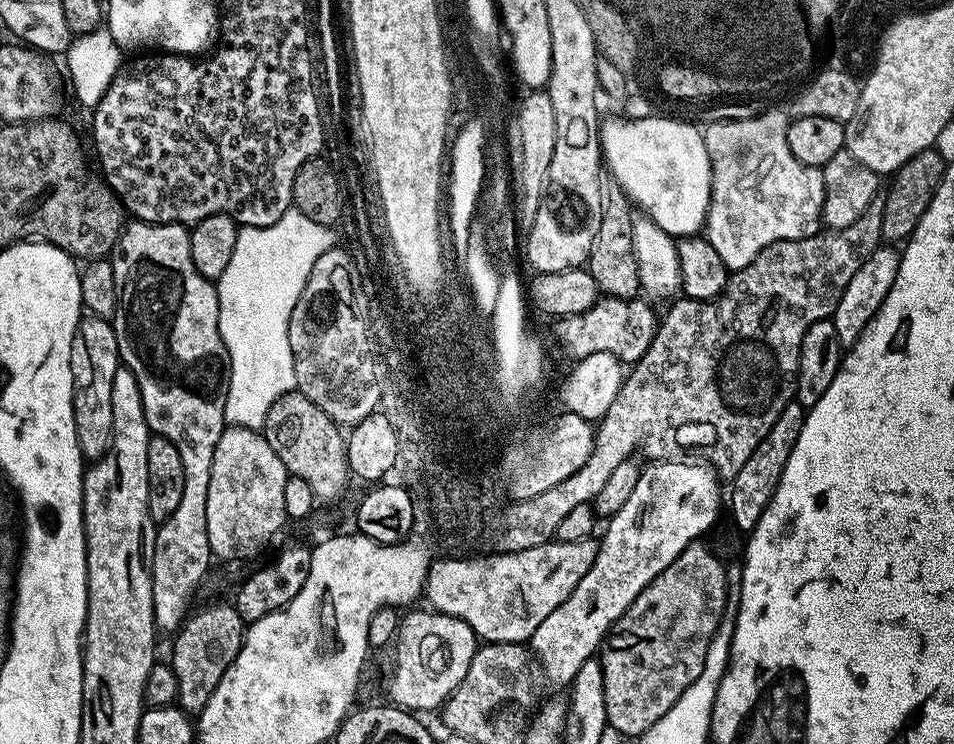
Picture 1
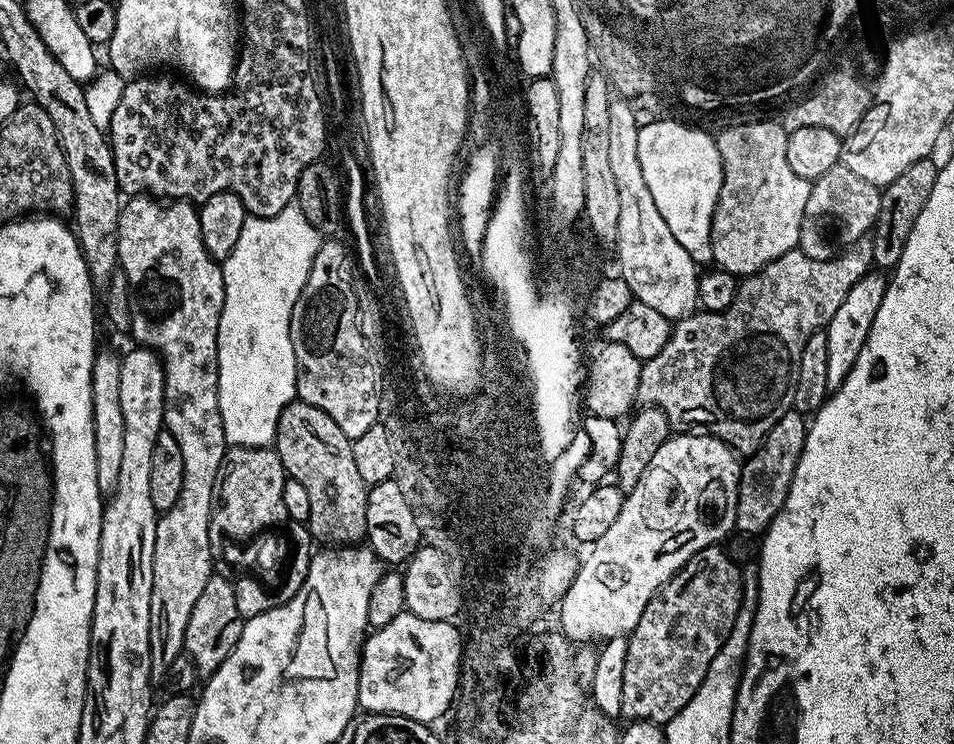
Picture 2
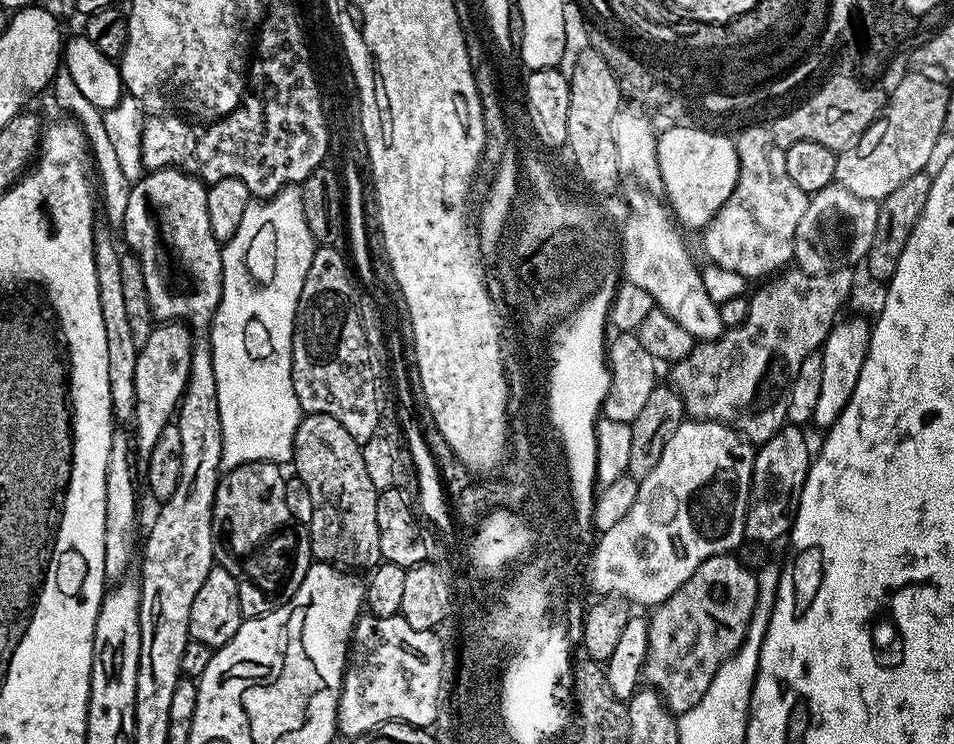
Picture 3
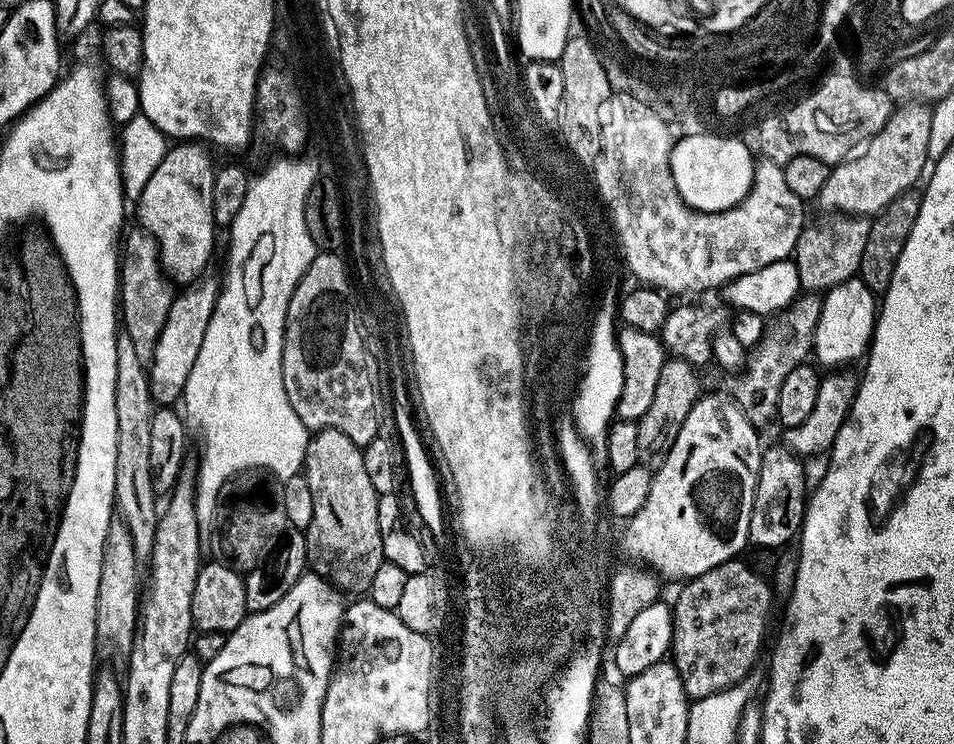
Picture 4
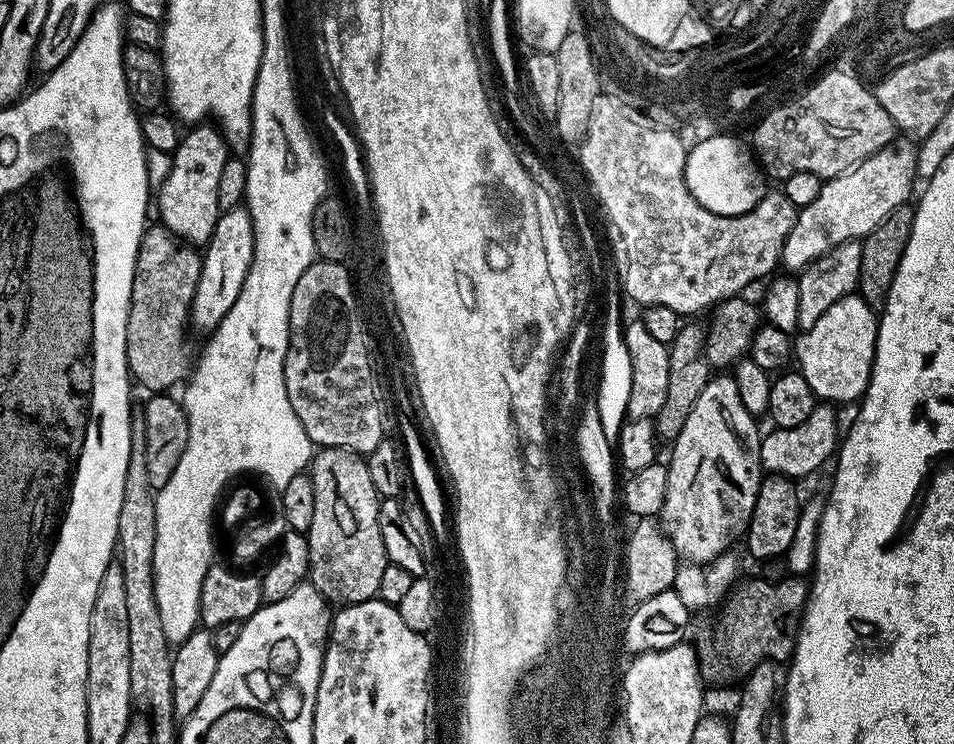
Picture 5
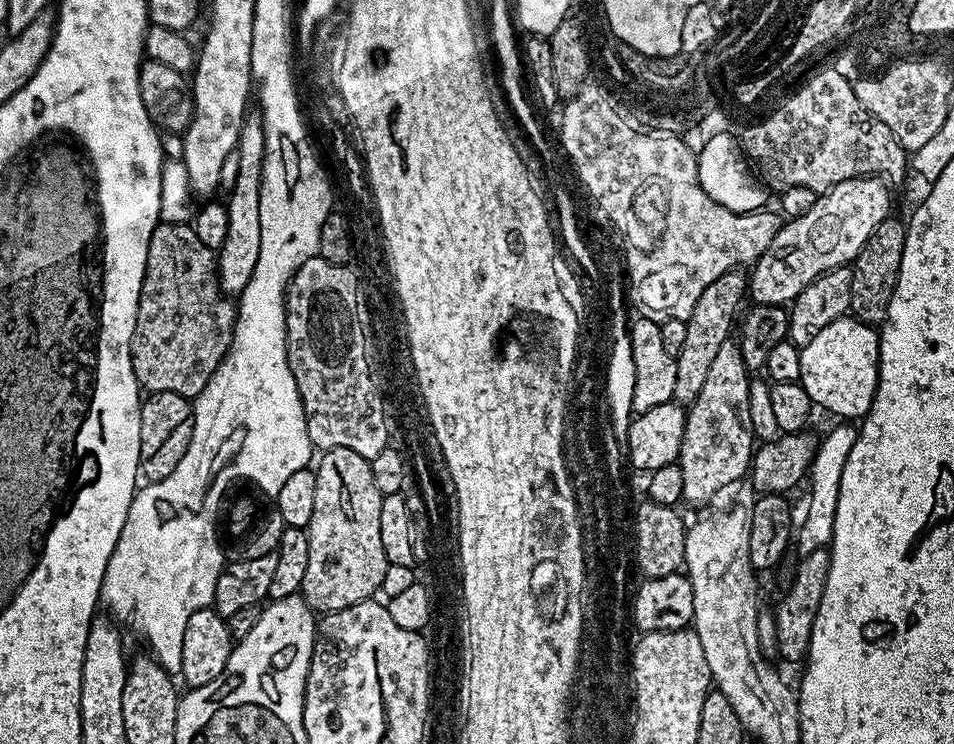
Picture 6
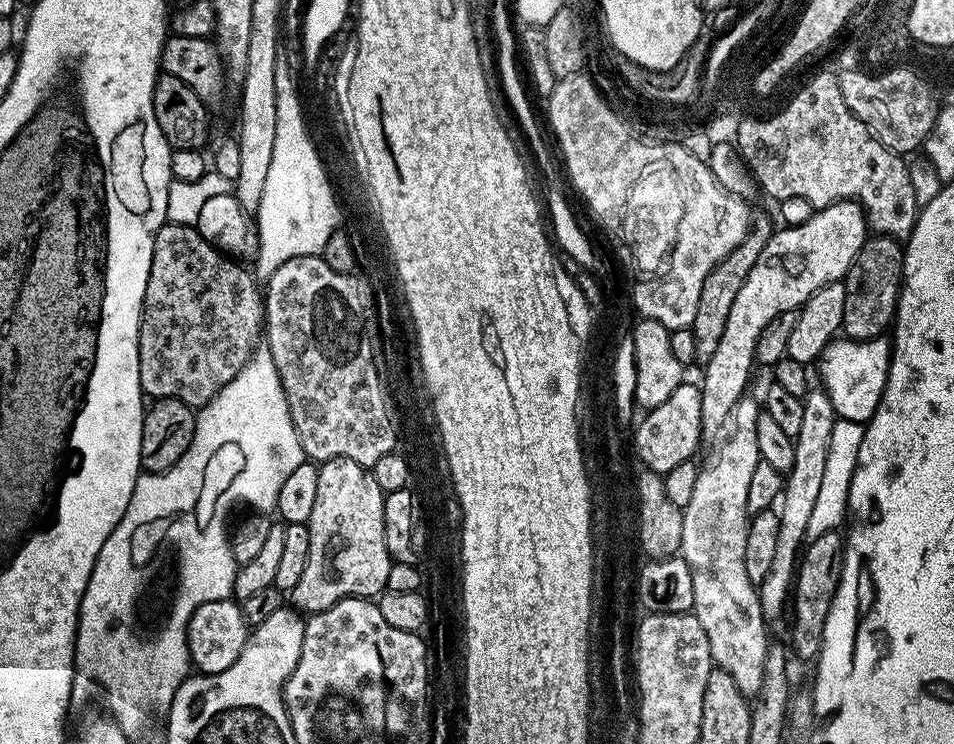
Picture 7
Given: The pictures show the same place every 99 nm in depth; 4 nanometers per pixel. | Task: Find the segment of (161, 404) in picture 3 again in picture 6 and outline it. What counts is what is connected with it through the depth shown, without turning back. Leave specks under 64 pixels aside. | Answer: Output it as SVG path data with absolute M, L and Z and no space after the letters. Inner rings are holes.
M252 110L245 115L242 130L238 134L235 152L238 154L238 175L234 186L227 189L226 236L218 249L218 279L220 291L229 297L239 297L246 290L246 282L250 282L250 274L254 274L254 266L258 266L258 254L262 250L262 170L266 154L266 134L264 120L259 111Z

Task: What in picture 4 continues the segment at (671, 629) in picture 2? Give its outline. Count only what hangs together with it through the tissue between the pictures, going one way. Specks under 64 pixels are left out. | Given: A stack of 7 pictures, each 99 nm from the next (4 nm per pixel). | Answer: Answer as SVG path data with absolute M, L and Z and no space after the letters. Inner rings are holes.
M737 558L727 560L722 566L714 566L714 570L706 570L706 574L695 576L694 579L687 581L683 585L684 588L677 598L676 604L672 608L672 646L670 649L671 663L676 665L680 671L680 677L684 683L684 689L688 695L689 701L701 700L710 694L720 692L724 688L730 687L731 684L737 684L740 680L744 680L757 667L756 659L760 656L760 647L764 644L764 639L768 636L768 619L772 616L772 596L774 597L774 588L771 583L768 584L751 568L748 564L743 564L743 559Z

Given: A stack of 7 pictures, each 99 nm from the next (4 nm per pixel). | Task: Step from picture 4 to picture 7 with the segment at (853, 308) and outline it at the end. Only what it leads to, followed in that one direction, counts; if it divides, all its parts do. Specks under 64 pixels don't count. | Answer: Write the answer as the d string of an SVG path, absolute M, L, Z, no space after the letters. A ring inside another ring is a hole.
M887 337L872 340L836 338L824 348L818 364L821 385L830 394L830 402L839 419L867 423L874 415L885 392L891 360L891 341Z

